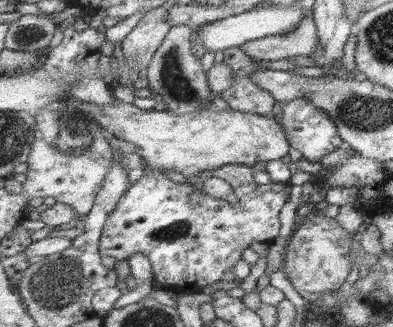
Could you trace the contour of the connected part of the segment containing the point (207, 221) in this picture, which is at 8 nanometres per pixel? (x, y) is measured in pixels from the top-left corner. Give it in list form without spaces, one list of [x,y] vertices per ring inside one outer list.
[[[146,170],[145,174],[129,187],[116,209],[110,213],[104,226],[100,253],[118,261],[126,261],[138,252],[146,253],[153,265],[152,273],[156,287],[179,294],[195,294],[220,281],[225,272],[232,271],[242,260],[244,250],[250,249],[254,242],[269,244],[274,238],[280,237],[280,210],[289,202],[287,187],[284,192],[274,192],[271,188],[263,193],[254,190],[238,199],[237,206],[232,206],[226,199],[212,198],[208,193],[202,195],[198,203],[192,203],[192,192],[196,192],[192,183],[182,184],[180,188],[178,182],[170,180],[163,172]]]

